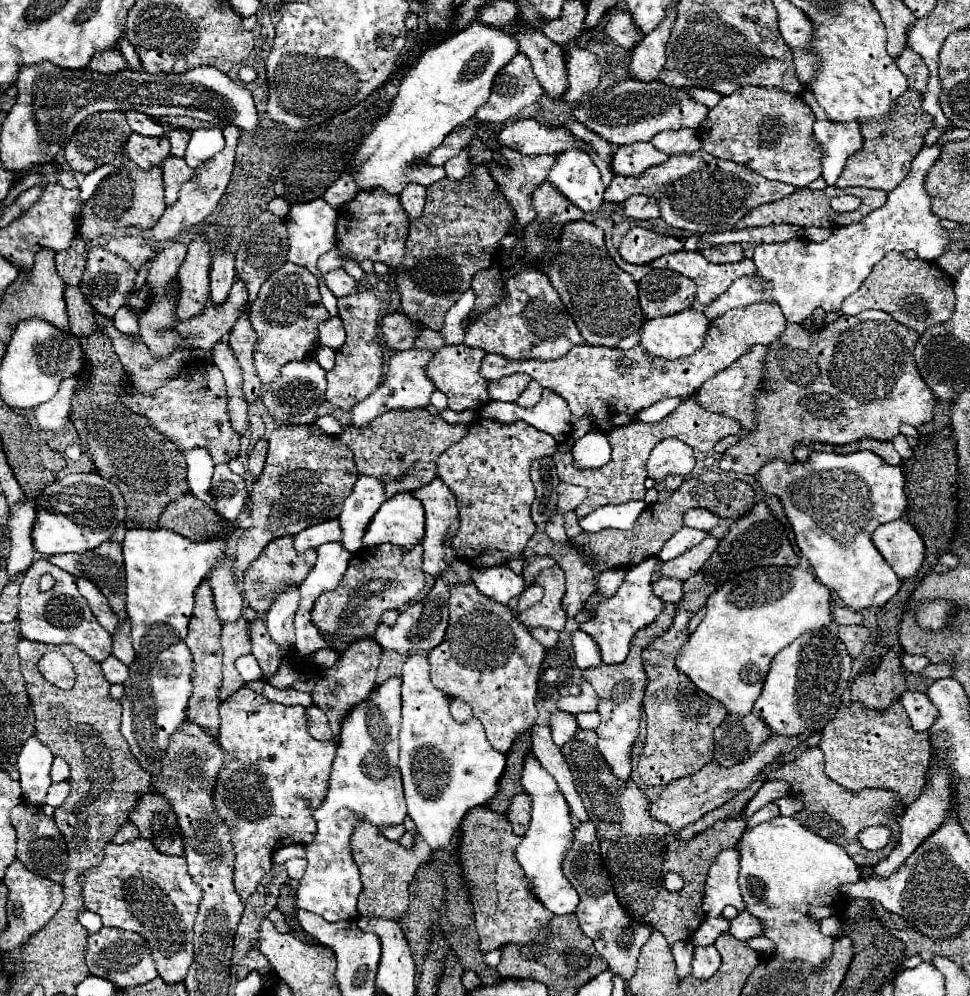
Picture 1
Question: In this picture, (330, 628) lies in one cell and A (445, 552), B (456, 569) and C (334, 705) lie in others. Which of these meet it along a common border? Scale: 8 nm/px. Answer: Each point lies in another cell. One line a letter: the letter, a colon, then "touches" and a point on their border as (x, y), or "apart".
A: touches (421, 558)
B: touches (410, 605)
C: touches (354, 642)

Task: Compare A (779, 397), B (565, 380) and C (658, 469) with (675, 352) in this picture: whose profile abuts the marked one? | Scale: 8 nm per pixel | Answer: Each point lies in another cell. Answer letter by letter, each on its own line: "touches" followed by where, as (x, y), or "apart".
A: apart
B: touches (680, 358)
C: apart

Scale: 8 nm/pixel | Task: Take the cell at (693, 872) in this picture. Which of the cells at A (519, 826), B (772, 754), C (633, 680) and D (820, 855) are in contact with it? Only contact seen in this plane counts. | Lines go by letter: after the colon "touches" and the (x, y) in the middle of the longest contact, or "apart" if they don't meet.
A: apart
B: touches (661, 821)
C: touches (606, 760)
D: touches (739, 839)

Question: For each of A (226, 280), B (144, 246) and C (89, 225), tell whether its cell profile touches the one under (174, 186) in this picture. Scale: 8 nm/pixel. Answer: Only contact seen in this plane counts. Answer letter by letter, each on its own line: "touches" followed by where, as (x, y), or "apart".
A: apart
B: apart
C: touches (163, 186)

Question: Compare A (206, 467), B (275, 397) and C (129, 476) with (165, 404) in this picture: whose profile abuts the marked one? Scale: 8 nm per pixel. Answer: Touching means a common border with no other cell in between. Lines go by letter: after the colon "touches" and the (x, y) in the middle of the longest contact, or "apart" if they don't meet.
A: touches (206, 449)
B: apart
C: touches (146, 417)

